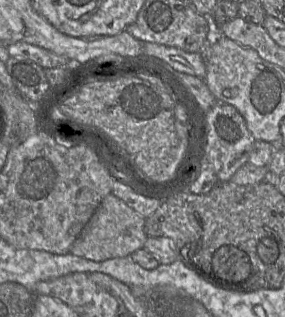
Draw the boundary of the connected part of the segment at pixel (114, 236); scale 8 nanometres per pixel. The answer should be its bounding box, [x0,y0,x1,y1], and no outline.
[69,193,148,262]

